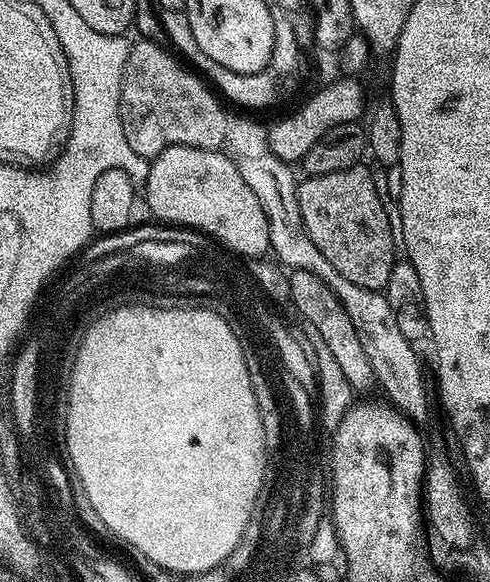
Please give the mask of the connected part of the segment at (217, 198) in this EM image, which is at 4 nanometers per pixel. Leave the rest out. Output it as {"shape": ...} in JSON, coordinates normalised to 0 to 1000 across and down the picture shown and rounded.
{"shape":[[[345,253],[316,266],[294,316],[298,356],[318,375],[333,376],[322,378],[333,385],[365,383],[367,388],[394,393],[412,404],[429,404],[482,440],[541,440],[551,431],[547,407],[551,388],[539,359],[522,332],[514,332],[514,325],[486,296],[484,278],[478,273],[469,275],[461,266],[451,266],[453,263],[445,256],[418,259],[406,253]]]}

